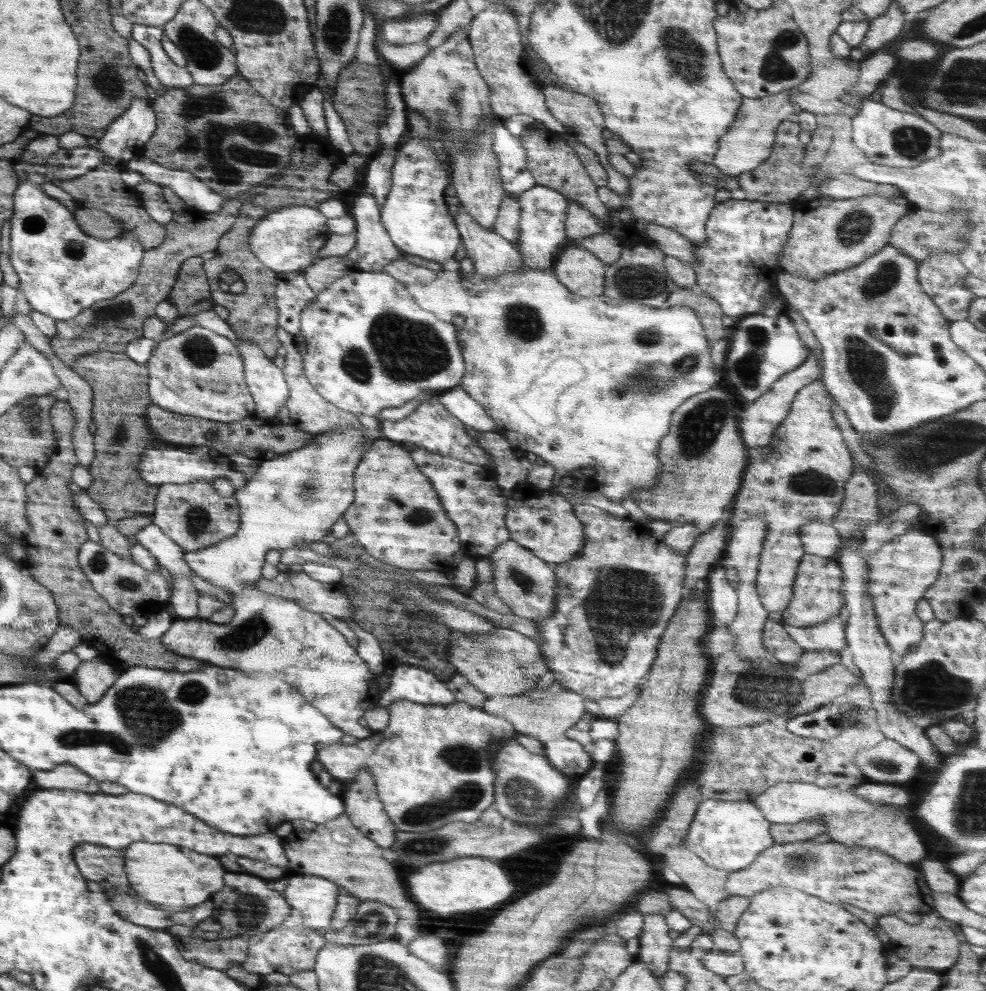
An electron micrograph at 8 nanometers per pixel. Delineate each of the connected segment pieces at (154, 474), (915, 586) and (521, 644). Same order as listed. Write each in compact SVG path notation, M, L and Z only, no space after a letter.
M166 444L144 449L142 458L139 458L139 478L150 486L158 487L163 484L186 484L196 480L213 482L216 478L228 478L235 490L246 485L246 479L232 467L228 455L204 446L186 447Z
M915 528L895 537L891 542L884 542L878 551L868 559L868 594L872 600L872 608L876 614L876 624L886 638L892 652L900 656L908 655L912 646L919 644L923 635L924 622L916 616L916 605L923 598L928 587L936 582L942 564L942 552L937 541L926 533L925 529Z
M496 627L486 637L464 638L460 633L452 632L447 660L452 664L450 668L464 676L488 699L492 696L522 695L534 688L539 679L549 672L537 641L509 628Z

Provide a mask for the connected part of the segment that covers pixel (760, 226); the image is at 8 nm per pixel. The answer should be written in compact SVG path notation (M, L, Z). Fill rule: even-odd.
M739 195L730 200L726 200L725 202L716 203L716 206L712 208L712 212L710 212L710 216L708 216L708 220L706 220L706 228L704 228L706 229L706 242L704 242L704 244L696 244L696 242L692 242L696 260L692 262L691 266L694 268L694 271L696 271L696 283L703 290L703 294L706 294L706 296L708 296L708 298L712 298L712 300L716 300L725 315L738 319L746 315L753 315L756 313L768 316L779 314L776 310L764 310L764 303L766 303L766 299L774 297L775 290L777 290L776 277L780 274L780 272L782 272L782 268L778 268L778 253L780 253L780 249L782 249L784 244L786 244L786 241L788 241L788 235L790 235L790 230L794 222L794 212L795 210L792 207L792 203L764 203L741 200Z

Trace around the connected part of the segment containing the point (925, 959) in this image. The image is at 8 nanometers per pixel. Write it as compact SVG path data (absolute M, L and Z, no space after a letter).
M938 912L923 914L921 919L918 924L908 924L893 915L878 919L880 927L889 936L888 948L898 952L899 959L907 960L913 968L934 968L934 970L950 968L958 960L962 944Z

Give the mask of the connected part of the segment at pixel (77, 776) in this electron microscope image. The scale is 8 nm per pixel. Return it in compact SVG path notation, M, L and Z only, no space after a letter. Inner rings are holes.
M56 766L52 770L35 769L35 780L38 788L56 788L58 790L73 790L92 794L102 792L100 782L92 780L82 770L72 766Z

